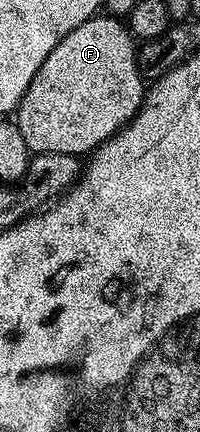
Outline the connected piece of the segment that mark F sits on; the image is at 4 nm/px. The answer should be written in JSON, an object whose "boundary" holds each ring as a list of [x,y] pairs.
{"boundary":[[[95,16],[80,24],[80,28],[68,32],[68,36],[48,52],[48,60],[40,64],[40,72],[32,76],[32,84],[28,84],[28,92],[24,92],[16,111],[16,121],[31,155],[60,152],[86,156],[137,116],[147,89],[138,66],[136,39],[130,33],[129,25],[113,16]]]}

